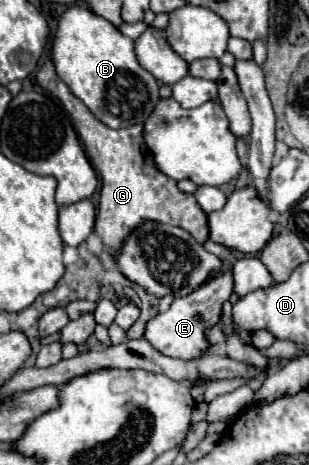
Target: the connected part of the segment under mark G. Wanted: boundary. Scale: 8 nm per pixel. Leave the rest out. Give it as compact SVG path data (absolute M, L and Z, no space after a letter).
M45 61L37 71L37 83L53 93L63 107L67 109L72 125L85 147L85 153L91 165L101 173L101 195L99 195L99 211L95 221L95 233L103 239L103 245L109 253L117 253L121 241L143 221L161 221L175 227L181 227L193 235L197 243L205 243L209 237L207 215L199 207L193 195L181 193L177 189L177 181L163 175L143 141L143 125L111 129L85 107L85 103L71 93L71 89L57 77L53 61Z

